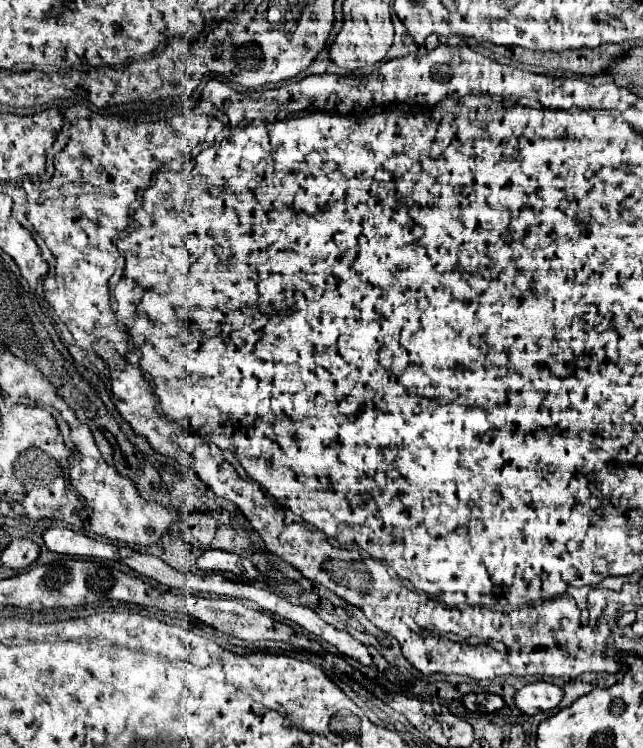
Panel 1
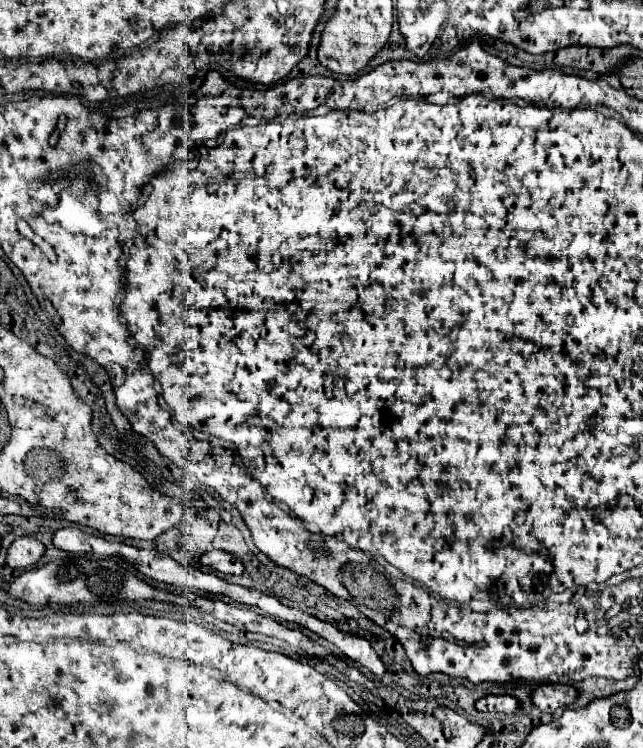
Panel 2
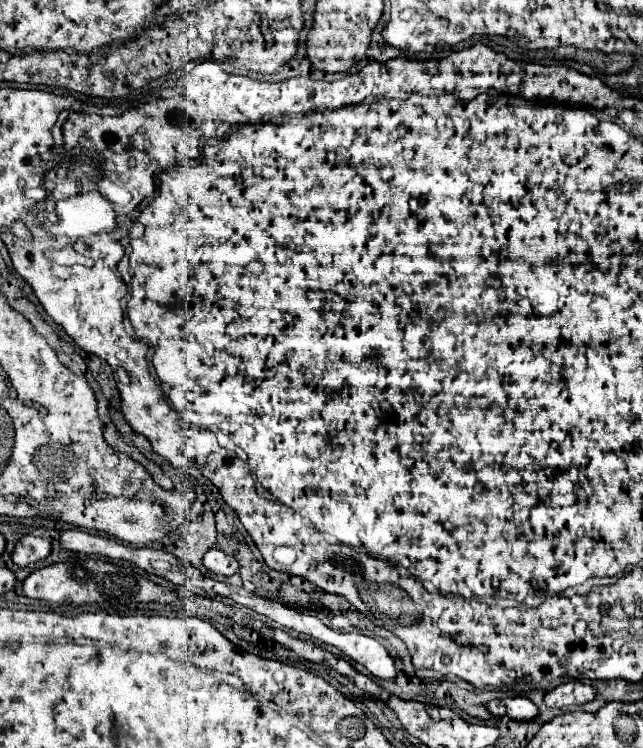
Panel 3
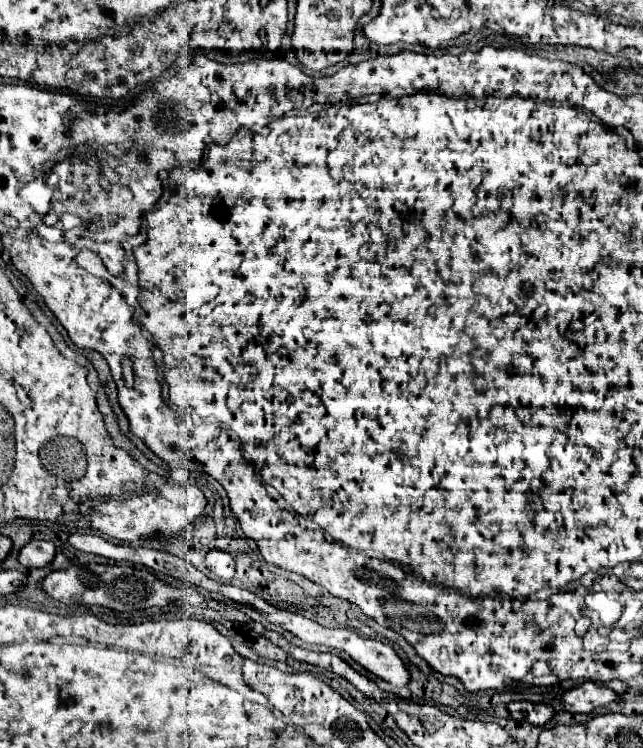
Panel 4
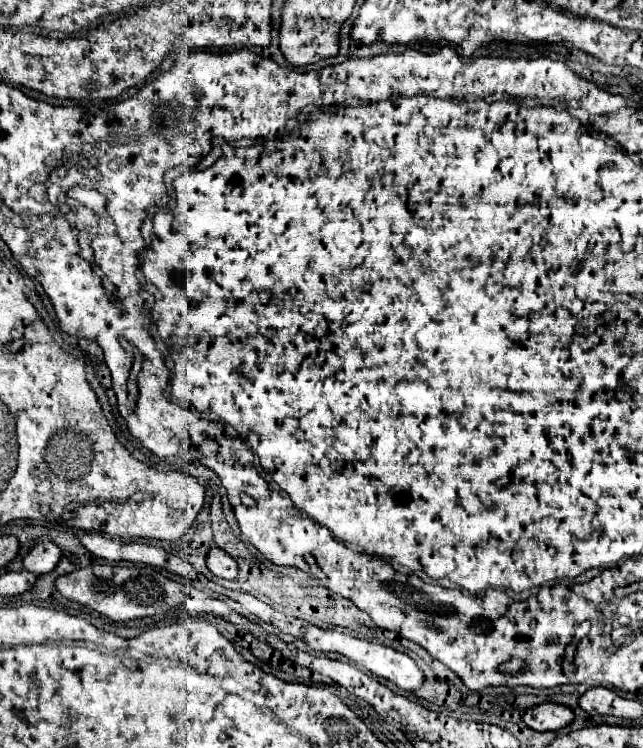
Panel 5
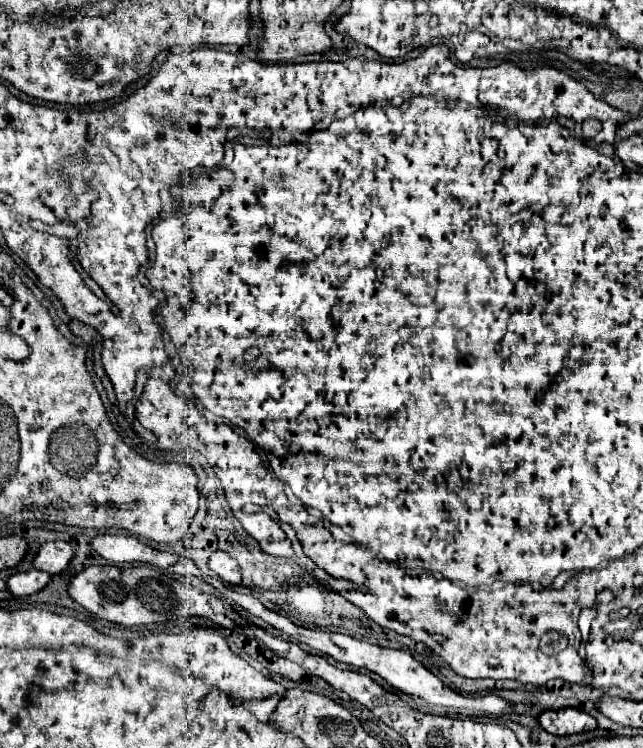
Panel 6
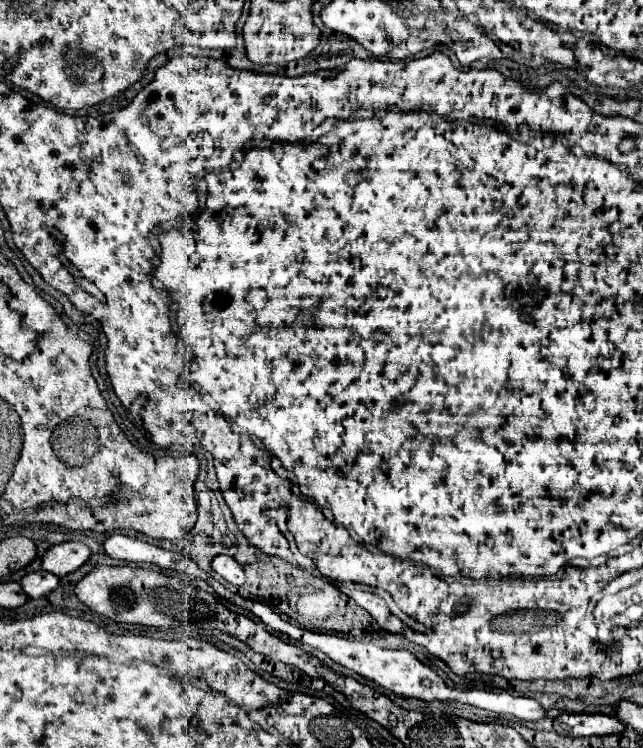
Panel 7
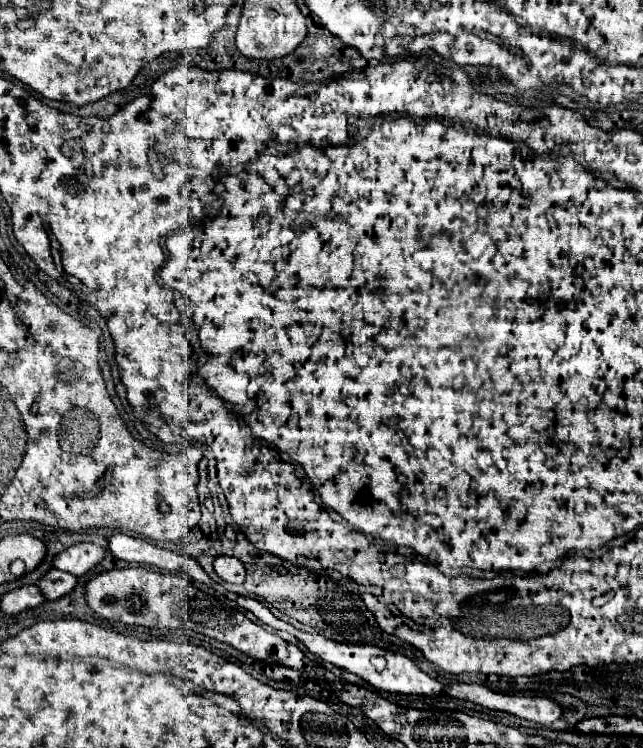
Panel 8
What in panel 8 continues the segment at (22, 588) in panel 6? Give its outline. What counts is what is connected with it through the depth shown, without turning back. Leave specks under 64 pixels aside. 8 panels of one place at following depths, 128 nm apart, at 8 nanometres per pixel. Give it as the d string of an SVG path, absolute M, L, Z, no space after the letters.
M56 568L48 570L36 584L46 600L58 600L60 596L68 594L76 586L76 576L68 572L60 572Z

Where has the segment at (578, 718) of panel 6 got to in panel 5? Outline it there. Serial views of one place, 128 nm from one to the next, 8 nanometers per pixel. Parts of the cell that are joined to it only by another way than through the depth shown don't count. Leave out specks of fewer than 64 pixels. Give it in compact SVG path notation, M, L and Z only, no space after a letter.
M542 702L538 706L528 708L522 714L522 720L532 730L548 732L548 730L560 730L560 728L568 726L574 720L574 712L556 702Z

